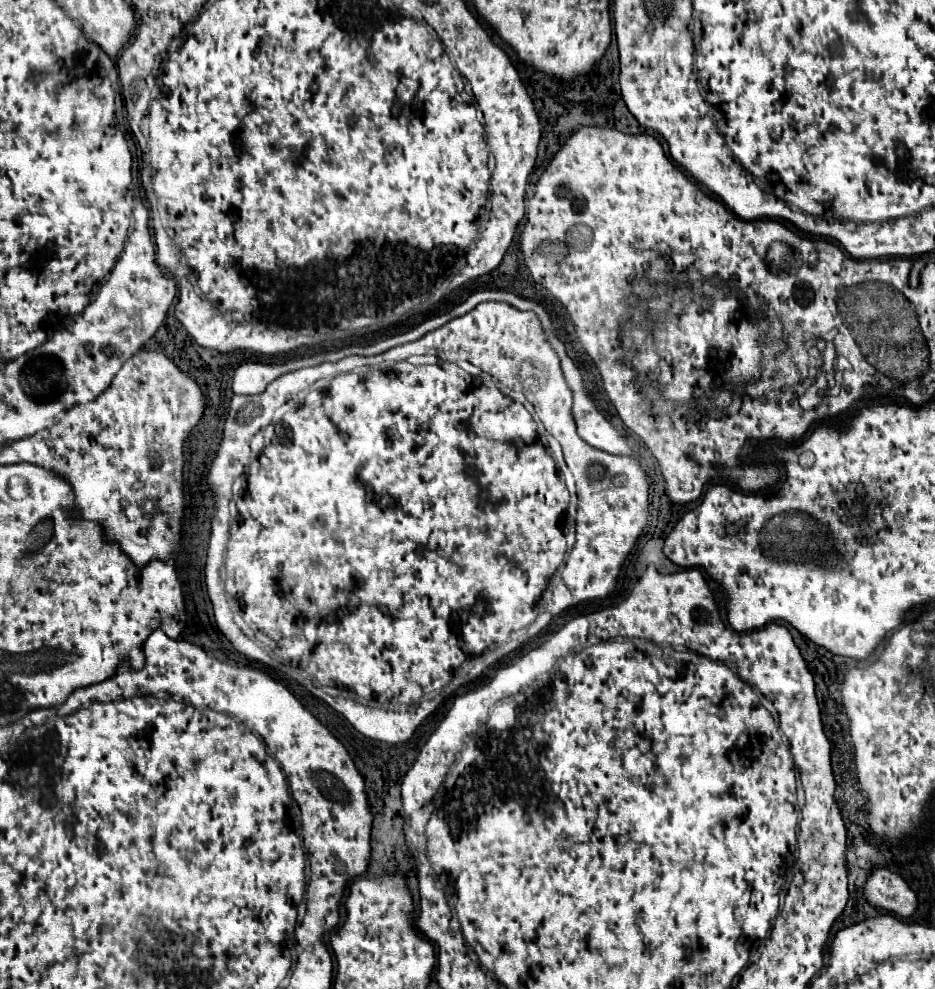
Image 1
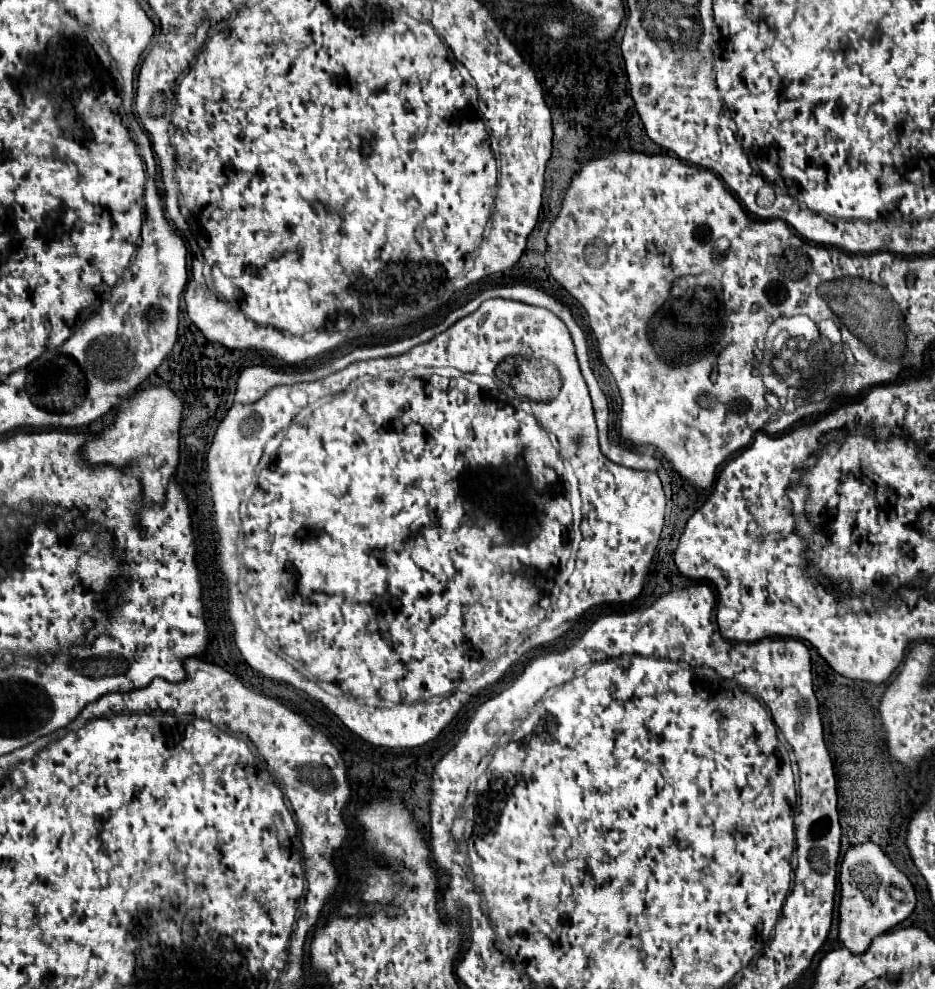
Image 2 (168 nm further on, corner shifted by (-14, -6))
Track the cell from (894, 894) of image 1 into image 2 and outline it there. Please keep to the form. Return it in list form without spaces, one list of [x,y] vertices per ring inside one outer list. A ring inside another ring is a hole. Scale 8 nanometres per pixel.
[[[874,842],[850,846],[840,864],[840,942],[860,954],[874,936],[904,922],[916,908],[916,892],[912,882],[902,874],[890,858]]]

